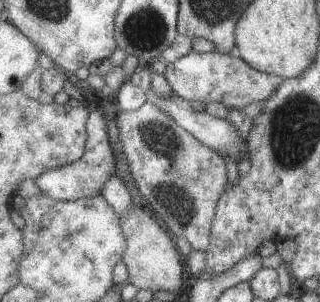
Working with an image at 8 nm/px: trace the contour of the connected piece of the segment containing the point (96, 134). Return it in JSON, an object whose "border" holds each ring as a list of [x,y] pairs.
{"border":[[[105,110],[93,111],[91,113],[89,124],[89,142],[85,156],[75,164],[63,166],[49,170],[43,176],[37,178],[37,184],[41,186],[44,195],[49,195],[57,200],[62,201],[78,201],[86,198],[93,198],[103,195],[107,182],[117,174],[117,156],[115,156],[115,148],[111,142],[111,134],[109,134],[109,120]]]}

